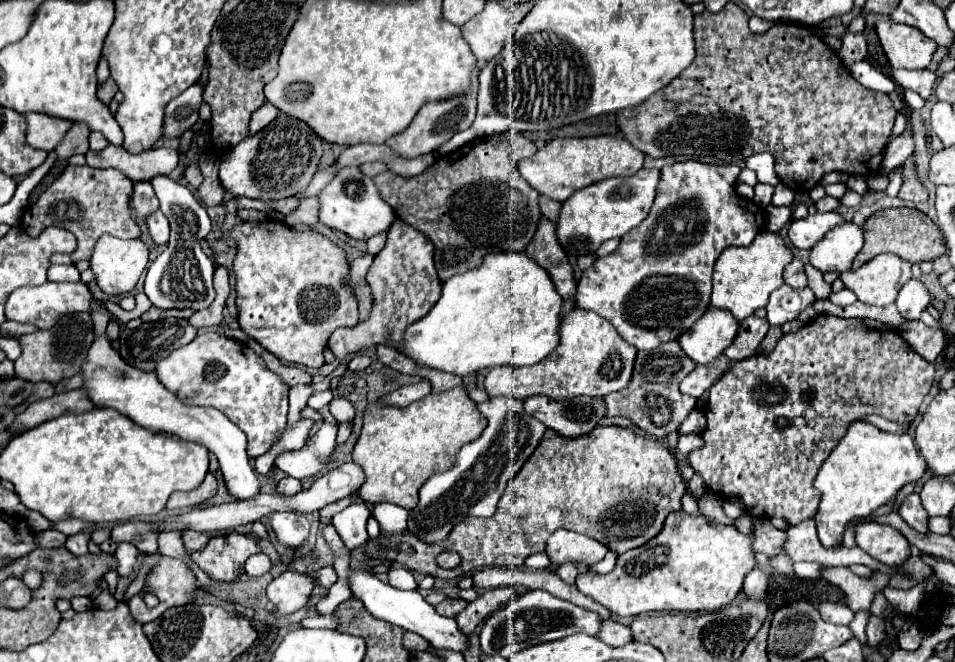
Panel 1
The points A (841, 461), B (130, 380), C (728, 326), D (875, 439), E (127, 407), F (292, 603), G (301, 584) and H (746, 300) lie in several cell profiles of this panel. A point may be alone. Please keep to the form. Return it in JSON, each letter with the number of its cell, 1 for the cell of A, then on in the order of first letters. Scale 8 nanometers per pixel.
{"A":1,"B":2,"C":3,"D":1,"E":2,"F":4,"G":4,"H":5}

